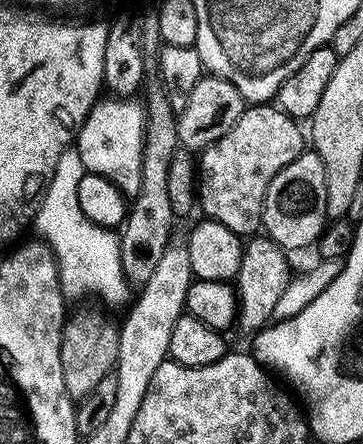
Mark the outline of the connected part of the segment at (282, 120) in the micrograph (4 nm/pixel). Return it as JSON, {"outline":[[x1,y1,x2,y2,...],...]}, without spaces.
{"outline":[[252,103,222,139,199,154,200,205,207,220,222,223,241,235,255,234,261,228,260,216,270,179,305,152,306,137,296,125,297,118,287,117,275,104]]}

